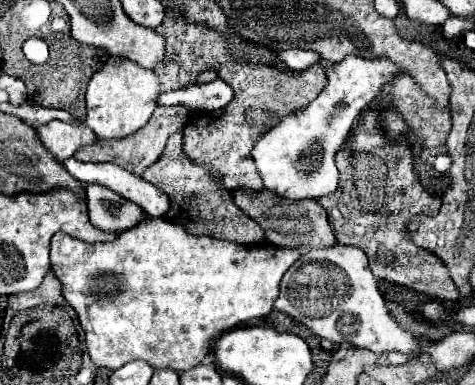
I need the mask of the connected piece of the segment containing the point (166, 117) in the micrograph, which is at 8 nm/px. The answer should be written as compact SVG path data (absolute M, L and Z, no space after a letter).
M160 105L154 111L154 115L150 117L150 121L142 129L138 129L136 133L132 133L128 137L122 137L122 139L96 139L92 145L80 147L74 153L74 157L78 161L108 161L108 163L116 163L122 169L140 175L146 167L150 167L150 163L154 163L160 157L160 153L162 153L162 149L166 145L166 139L170 135L182 131L188 123L190 123L190 111L186 107L180 107L180 105L164 107L164 105Z

